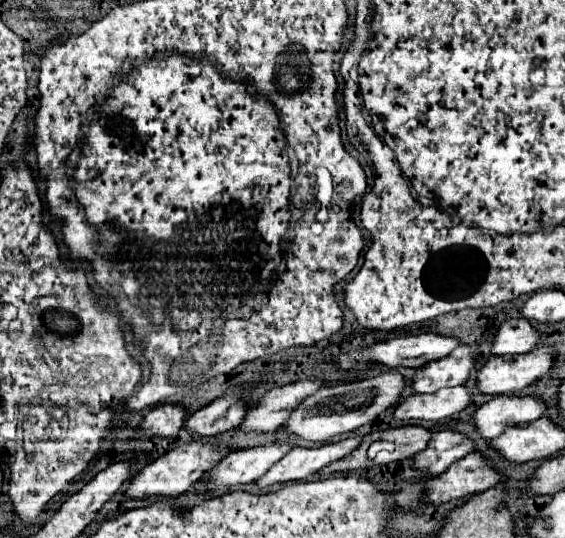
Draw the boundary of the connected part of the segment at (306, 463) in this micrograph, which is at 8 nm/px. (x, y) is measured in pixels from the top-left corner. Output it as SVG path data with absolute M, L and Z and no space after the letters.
M353 435L349 439L341 439L337 443L327 443L321 447L295 447L285 459L277 461L265 477L261 477L257 483L259 487L271 487L275 483L287 483L287 481L303 481L311 475L317 475L325 465L343 459L351 451L357 449L357 445L363 441L361 435Z

